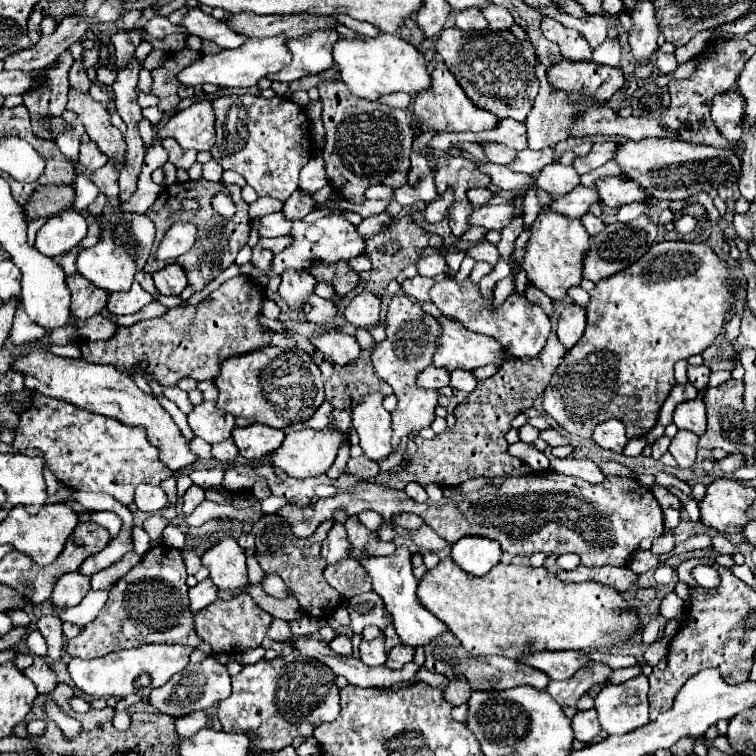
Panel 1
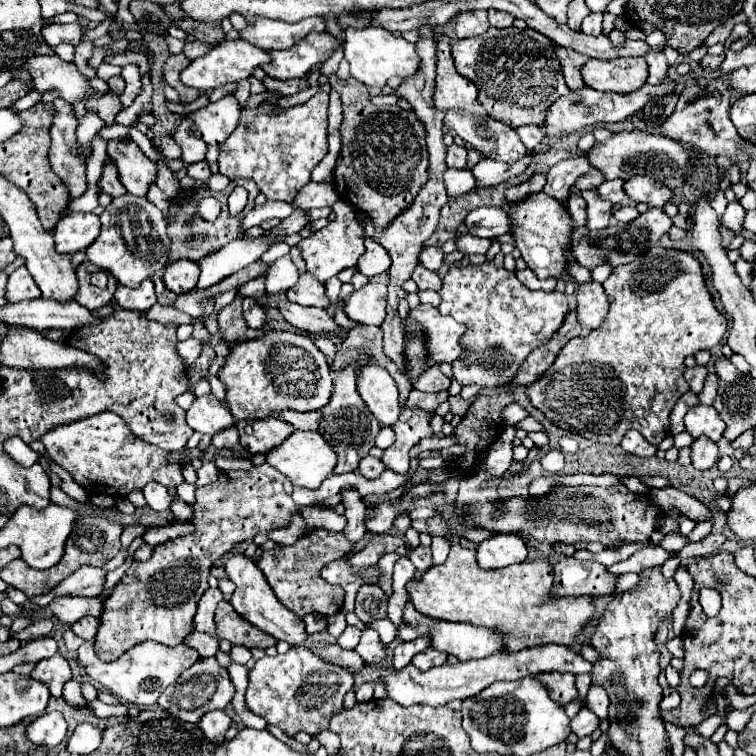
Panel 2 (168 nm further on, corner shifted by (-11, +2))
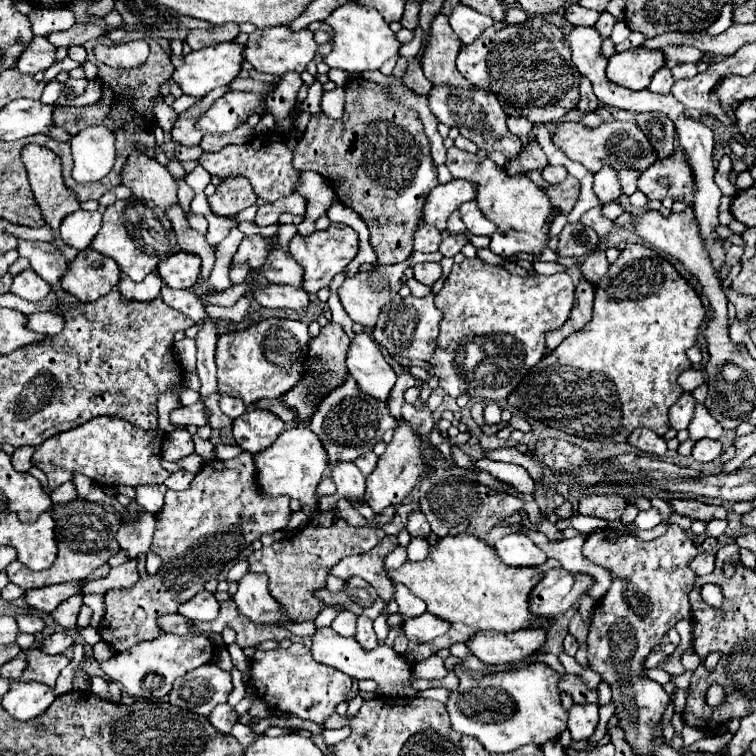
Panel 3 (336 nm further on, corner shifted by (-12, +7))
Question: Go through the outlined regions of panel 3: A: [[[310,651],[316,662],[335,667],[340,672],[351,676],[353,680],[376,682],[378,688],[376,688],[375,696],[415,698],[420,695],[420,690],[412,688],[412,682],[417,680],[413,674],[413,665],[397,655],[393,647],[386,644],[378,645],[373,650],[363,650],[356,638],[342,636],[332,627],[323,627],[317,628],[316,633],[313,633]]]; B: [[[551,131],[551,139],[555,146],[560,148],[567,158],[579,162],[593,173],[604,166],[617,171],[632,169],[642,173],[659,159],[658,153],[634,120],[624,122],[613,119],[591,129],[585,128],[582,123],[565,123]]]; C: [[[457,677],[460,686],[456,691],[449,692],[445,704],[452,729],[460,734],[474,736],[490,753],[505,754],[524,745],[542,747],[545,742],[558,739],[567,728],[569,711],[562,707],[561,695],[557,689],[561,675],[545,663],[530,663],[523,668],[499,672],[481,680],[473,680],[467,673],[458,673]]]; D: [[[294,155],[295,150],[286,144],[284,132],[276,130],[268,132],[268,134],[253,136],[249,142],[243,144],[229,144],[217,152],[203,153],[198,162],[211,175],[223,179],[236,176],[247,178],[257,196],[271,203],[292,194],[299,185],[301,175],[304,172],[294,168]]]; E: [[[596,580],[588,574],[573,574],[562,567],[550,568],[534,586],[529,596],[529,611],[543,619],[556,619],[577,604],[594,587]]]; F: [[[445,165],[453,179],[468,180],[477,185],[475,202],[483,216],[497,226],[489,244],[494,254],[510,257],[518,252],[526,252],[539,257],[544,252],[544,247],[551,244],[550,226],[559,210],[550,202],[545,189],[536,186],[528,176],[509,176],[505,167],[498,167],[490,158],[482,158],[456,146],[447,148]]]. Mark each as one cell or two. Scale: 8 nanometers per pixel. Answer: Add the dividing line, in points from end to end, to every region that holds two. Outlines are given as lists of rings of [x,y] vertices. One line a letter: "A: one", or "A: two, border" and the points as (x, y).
A: one
B: one
C: one
D: one
E: one
F: one

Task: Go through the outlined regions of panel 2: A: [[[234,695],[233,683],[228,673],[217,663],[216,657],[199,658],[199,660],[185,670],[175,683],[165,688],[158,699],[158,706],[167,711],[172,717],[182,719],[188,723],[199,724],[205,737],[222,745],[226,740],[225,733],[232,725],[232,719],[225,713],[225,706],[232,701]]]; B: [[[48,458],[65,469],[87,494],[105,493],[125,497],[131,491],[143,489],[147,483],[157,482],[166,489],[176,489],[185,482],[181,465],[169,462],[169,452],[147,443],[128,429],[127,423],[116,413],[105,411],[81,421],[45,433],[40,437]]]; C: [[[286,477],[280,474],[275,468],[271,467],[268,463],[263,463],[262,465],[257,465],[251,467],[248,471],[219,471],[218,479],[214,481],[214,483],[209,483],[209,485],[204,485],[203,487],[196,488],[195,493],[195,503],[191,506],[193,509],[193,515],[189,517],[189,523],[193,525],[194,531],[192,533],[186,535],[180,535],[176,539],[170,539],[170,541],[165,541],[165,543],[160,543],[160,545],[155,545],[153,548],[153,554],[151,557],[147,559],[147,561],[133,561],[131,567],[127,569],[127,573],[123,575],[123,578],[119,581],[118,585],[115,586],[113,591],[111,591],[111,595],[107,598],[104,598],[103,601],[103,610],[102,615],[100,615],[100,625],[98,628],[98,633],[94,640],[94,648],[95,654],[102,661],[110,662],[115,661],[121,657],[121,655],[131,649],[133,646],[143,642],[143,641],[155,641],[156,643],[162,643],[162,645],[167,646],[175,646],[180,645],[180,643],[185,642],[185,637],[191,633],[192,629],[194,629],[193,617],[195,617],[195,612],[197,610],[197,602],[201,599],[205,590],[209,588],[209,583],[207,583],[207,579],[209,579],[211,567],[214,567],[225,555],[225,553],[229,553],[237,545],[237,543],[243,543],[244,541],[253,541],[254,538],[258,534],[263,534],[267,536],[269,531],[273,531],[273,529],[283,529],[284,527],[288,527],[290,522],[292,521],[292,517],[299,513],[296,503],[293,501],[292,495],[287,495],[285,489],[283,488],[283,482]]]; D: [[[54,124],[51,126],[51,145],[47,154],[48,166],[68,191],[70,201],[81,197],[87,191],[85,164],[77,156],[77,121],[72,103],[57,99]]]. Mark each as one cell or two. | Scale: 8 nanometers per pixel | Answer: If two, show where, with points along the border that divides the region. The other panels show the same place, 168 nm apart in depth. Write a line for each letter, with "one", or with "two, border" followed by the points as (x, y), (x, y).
A: two, border (223, 710), (216, 709), (207, 712), (198, 723)
B: one
C: one
D: one

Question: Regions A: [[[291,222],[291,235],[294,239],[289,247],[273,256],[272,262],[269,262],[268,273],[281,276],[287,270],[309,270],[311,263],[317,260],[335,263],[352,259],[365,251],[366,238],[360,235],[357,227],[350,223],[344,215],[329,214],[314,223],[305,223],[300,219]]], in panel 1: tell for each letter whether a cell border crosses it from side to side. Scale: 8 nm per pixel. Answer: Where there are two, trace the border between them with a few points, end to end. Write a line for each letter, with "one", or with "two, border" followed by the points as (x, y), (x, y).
A: one

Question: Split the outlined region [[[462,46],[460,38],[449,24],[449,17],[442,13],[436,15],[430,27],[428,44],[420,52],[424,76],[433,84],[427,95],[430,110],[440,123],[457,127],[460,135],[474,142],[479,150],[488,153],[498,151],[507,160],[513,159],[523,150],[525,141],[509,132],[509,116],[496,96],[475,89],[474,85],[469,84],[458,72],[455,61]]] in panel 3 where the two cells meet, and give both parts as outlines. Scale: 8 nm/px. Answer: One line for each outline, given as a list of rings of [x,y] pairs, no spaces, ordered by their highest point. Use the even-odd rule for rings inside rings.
[[[442,13],[436,15],[430,27],[428,44],[420,52],[424,76],[433,86],[475,89],[460,75],[455,64],[462,46],[460,38],[449,24],[449,17]]]
[[[440,85],[433,86],[427,97],[430,110],[437,120],[446,126],[457,127],[460,135],[474,142],[479,150],[488,153],[498,151],[507,160],[518,156],[518,153],[523,150],[525,141],[509,132],[507,124],[509,116],[492,93],[486,93],[480,89],[450,88]]]

